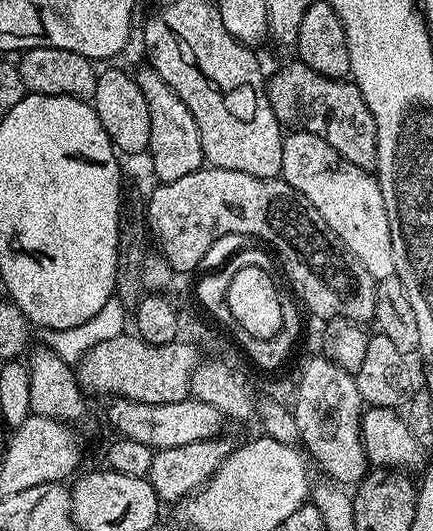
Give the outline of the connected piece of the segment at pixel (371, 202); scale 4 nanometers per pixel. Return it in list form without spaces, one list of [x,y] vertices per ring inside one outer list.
[[[291,131],[284,138],[283,152],[281,153],[282,179],[293,189],[297,189],[325,217],[325,225],[333,229],[333,233],[338,237],[339,242],[365,265],[365,269],[375,280],[388,278],[394,275],[393,265],[393,237],[389,233],[389,217],[385,213],[385,197],[381,197],[379,180],[370,171],[363,171],[357,165],[345,161],[341,153],[337,153],[321,137],[317,137],[308,131]]]

